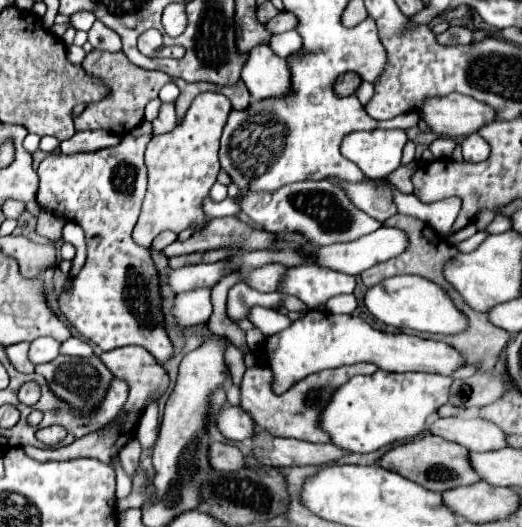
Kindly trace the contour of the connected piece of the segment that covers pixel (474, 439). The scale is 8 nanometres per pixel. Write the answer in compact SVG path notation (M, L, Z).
M452 416L452 418L436 418L428 428L432 434L442 436L446 440L454 440L464 444L470 452L488 452L506 448L506 434L500 426L480 418L480 416Z

